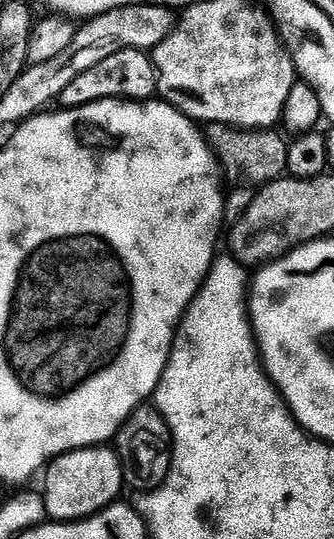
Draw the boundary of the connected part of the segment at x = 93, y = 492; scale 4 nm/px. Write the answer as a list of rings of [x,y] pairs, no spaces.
[[[113,447],[73,449],[61,457],[55,457],[44,470],[45,513],[50,522],[68,523],[83,521],[114,504],[126,488],[125,472]]]

